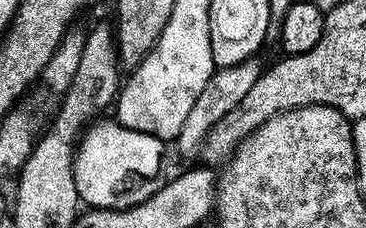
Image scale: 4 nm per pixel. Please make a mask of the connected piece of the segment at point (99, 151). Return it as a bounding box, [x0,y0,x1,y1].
[75,118,165,212]

